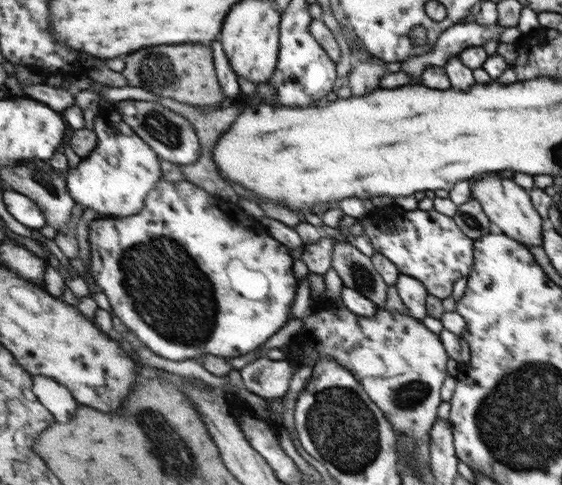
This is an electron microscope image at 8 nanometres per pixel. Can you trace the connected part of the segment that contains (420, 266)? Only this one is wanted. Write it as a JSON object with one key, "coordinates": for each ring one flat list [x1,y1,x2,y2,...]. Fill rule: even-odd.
{"coordinates":[[400,207,396,213,389,213,388,219,377,226,377,222,367,216,356,219,363,228,363,233,377,253,381,253,392,262,400,274,406,274,419,280,431,296,443,299,451,294,453,283,463,276,467,276,473,264,473,244,475,240,469,238,451,217,443,216,431,210,413,209,405,211]]}

